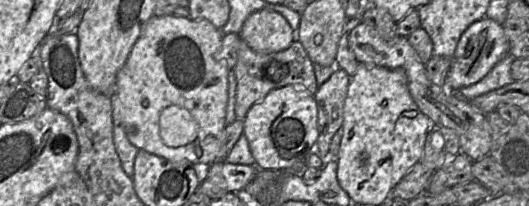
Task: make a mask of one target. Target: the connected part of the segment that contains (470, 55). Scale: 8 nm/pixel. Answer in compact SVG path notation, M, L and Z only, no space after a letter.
M483 17L472 23L458 41L450 71L446 77L446 86L453 91L459 91L463 87L479 82L509 50L510 41L501 24L488 17Z

